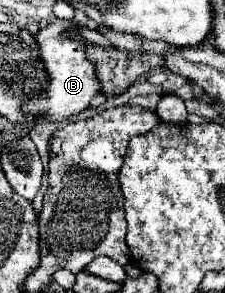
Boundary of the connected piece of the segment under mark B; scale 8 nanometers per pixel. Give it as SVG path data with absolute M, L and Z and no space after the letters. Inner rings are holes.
M55 21L43 27L37 35L37 45L45 63L47 83L37 95L25 95L21 111L25 117L33 117L35 123L63 123L71 121L75 115L89 107L89 101L99 91L99 81L95 77L95 67L85 57L85 43L111 45L99 31L81 27L73 21Z

